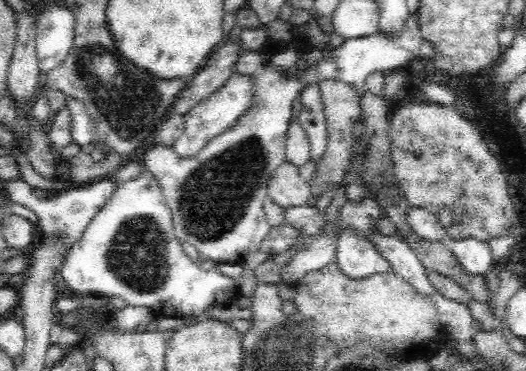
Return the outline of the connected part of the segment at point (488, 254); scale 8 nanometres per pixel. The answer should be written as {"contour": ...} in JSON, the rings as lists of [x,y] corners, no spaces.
{"contour":[[[480,239],[454,241],[454,243],[450,243],[450,249],[456,255],[456,259],[460,261],[464,271],[488,275],[496,267],[492,249],[486,241],[480,241]]]}

